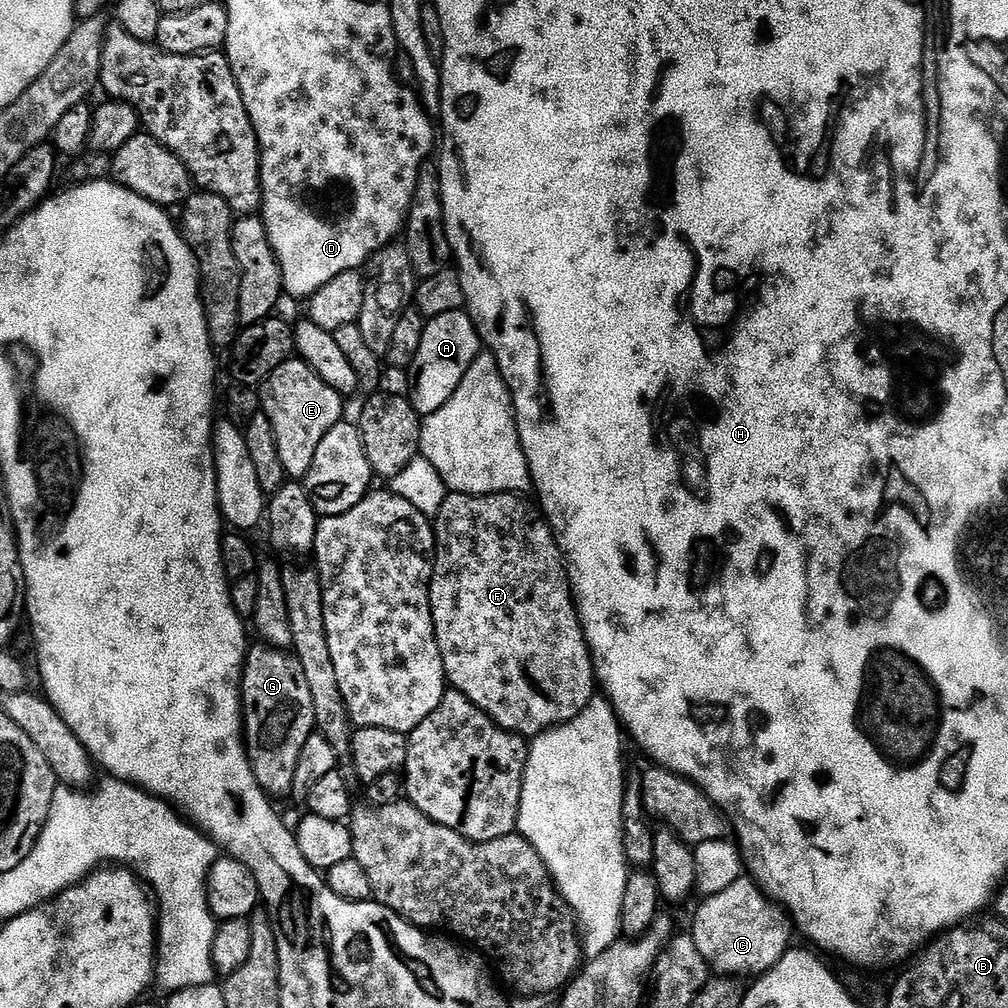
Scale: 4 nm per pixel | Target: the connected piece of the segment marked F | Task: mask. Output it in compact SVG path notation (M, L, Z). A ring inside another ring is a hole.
M499 492L493 496L445 495L444 505L434 517L434 559L432 578L428 586L432 625L436 635L436 645L440 651L440 661L444 667L445 681L455 691L461 692L478 711L490 717L497 728L523 738L535 738L541 732L547 732L549 728L556 728L559 724L570 722L591 702L598 688L596 673L592 670L592 656L588 653L584 628L576 612L560 549L556 546L556 539L552 537L548 521L542 518L541 513L533 505L532 508L524 498L510 492Z

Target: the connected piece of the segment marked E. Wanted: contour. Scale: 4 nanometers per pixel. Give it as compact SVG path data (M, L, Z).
M290 358L274 374L266 377L259 385L260 408L268 421L272 437L276 443L278 462L282 466L285 477L292 482L303 481L310 470L310 462L314 462L314 450L318 450L318 442L326 438L326 434L334 425L341 423L344 404L341 393L336 392L306 362L299 358Z

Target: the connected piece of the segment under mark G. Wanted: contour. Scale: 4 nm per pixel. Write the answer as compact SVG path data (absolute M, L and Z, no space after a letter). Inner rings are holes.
M271 646L249 647L242 669L240 681L240 702L242 705L242 735L248 749L248 761L254 770L254 778L258 786L269 797L287 797L292 790L294 774L298 767L298 758L307 739L314 733L314 702L310 698L310 690L304 687L303 675L298 671L293 657L281 654Z

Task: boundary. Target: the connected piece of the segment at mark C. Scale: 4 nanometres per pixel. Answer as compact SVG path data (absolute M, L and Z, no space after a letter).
M741 878L721 893L703 897L699 902L690 933L713 973L733 978L755 977L773 968L789 951L789 925L776 920L773 905L755 880Z

